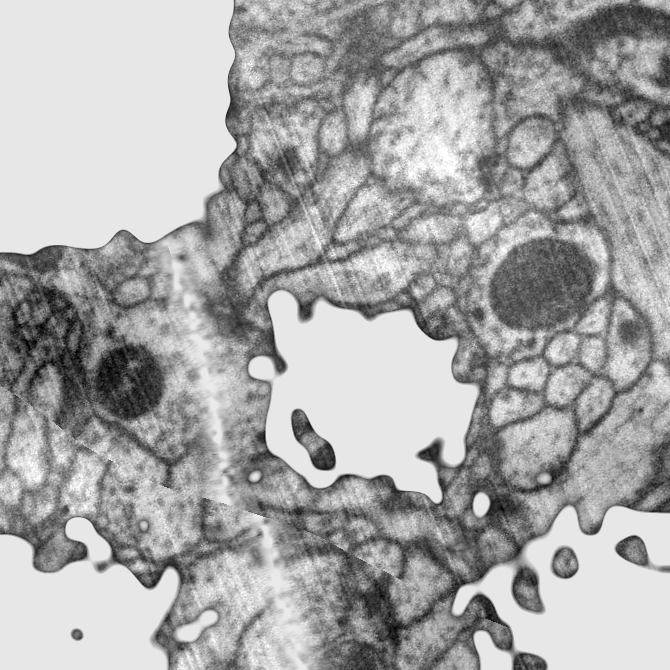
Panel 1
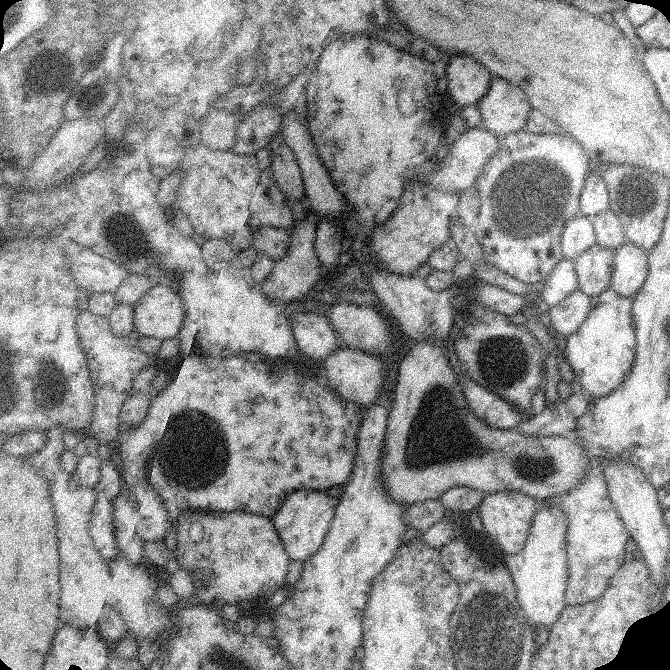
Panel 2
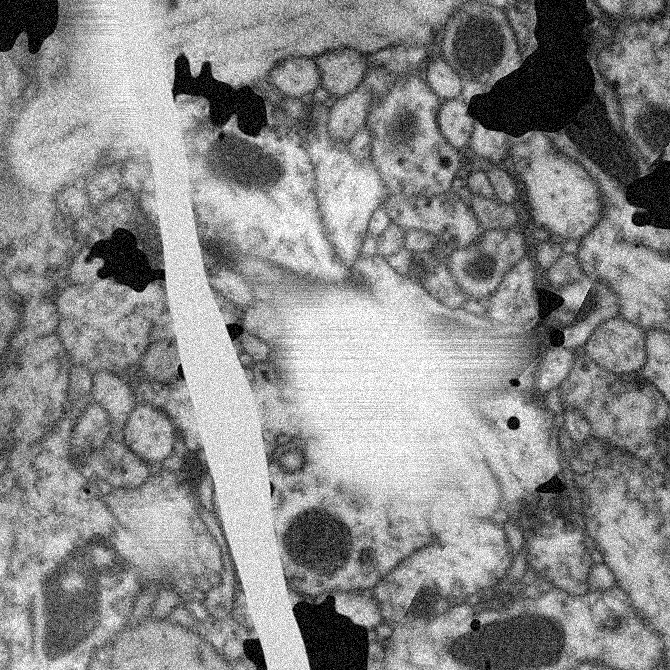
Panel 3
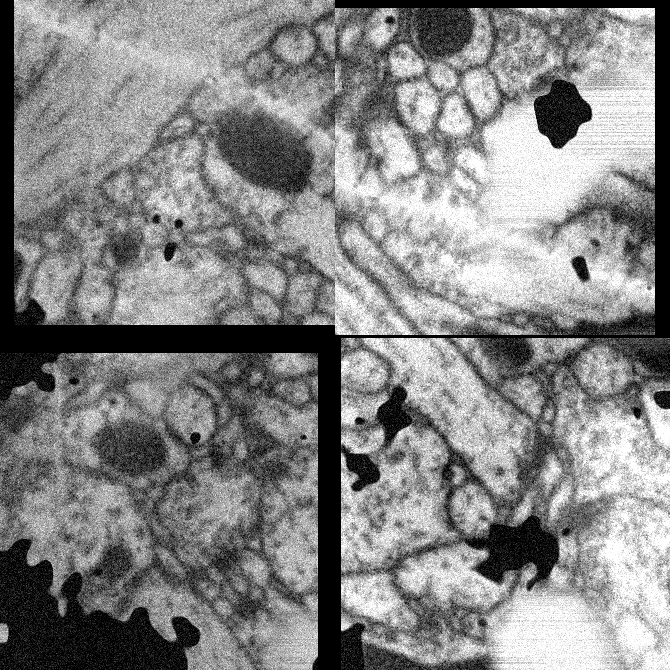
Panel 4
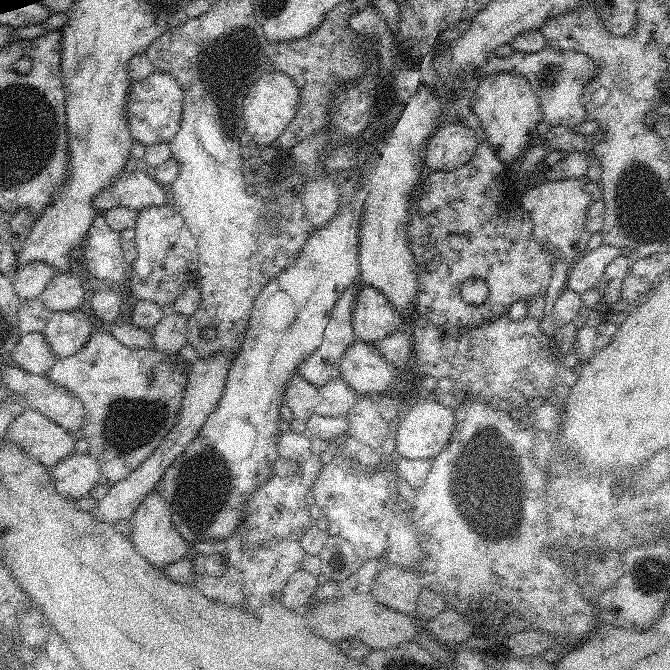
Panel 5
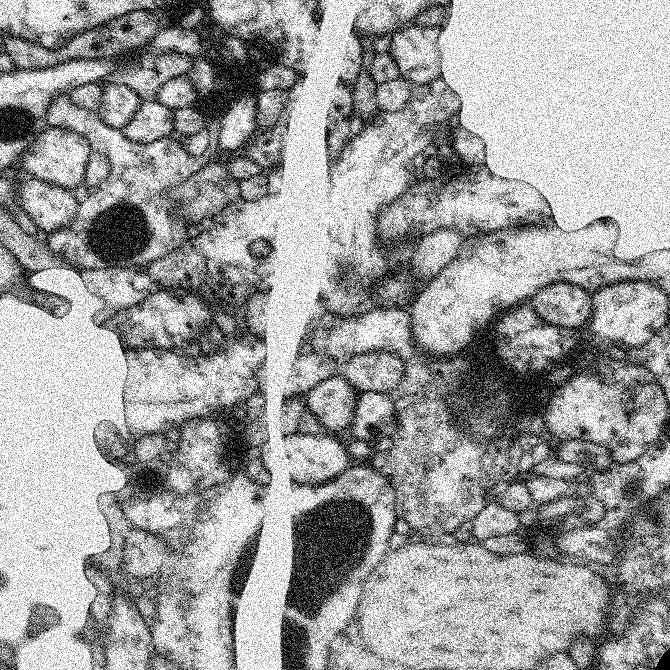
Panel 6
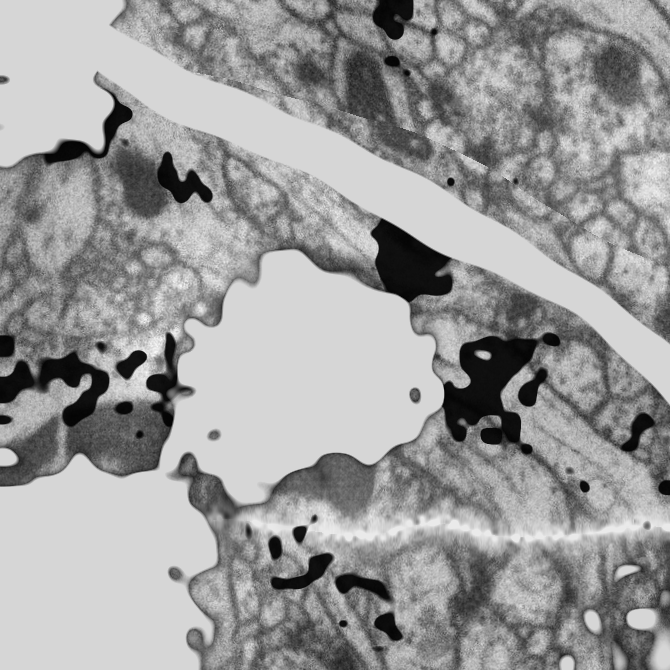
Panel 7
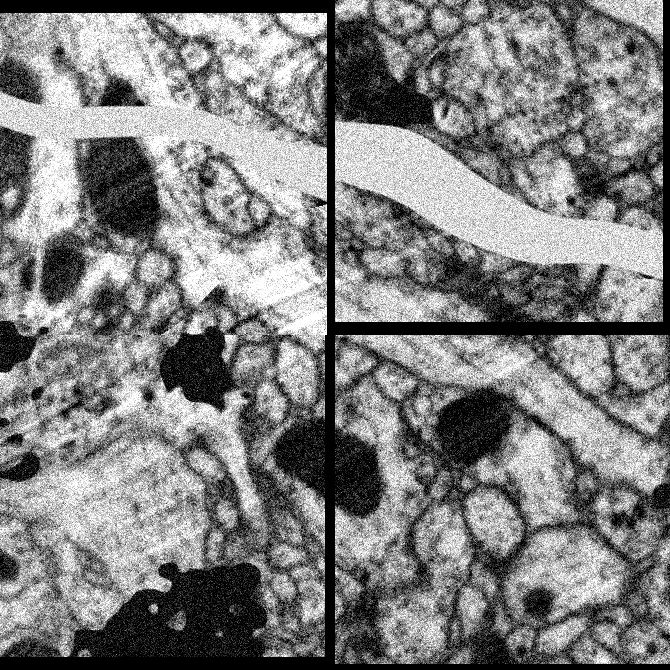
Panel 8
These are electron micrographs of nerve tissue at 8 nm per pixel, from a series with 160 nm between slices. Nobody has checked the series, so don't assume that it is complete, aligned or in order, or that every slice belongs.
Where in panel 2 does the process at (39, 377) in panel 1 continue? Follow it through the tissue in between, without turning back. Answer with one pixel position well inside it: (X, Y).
(147, 515)

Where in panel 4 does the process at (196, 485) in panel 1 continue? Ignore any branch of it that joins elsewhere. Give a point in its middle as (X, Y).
(474, 510)

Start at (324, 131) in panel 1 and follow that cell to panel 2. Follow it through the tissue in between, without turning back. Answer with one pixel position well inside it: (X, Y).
(286, 170)

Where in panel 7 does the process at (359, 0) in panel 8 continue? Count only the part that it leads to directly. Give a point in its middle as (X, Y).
(363, 28)

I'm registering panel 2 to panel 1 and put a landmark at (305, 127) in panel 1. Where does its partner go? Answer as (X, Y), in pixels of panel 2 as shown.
(239, 181)

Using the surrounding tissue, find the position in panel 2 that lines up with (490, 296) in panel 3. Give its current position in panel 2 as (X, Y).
(495, 386)

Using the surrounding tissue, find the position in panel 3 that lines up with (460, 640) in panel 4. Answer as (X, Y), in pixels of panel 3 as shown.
(476, 612)

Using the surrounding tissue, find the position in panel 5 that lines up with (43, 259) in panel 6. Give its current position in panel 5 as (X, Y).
(90, 514)

